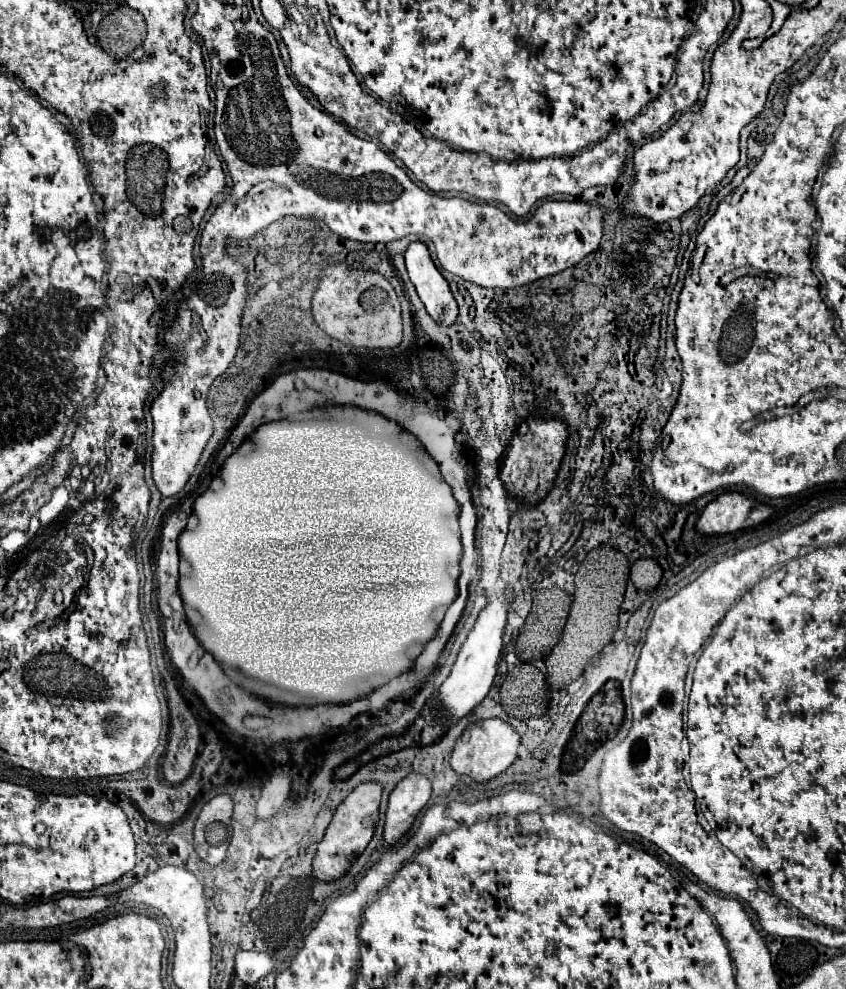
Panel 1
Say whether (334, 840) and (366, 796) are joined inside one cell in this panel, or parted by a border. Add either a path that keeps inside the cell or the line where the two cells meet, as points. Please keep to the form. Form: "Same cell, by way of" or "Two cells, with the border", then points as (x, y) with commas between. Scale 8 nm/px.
Same cell, by way of (352, 820)

